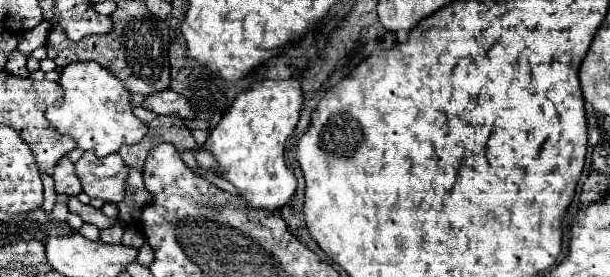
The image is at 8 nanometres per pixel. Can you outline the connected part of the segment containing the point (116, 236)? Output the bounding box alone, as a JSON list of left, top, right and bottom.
[101,220,125,244]

